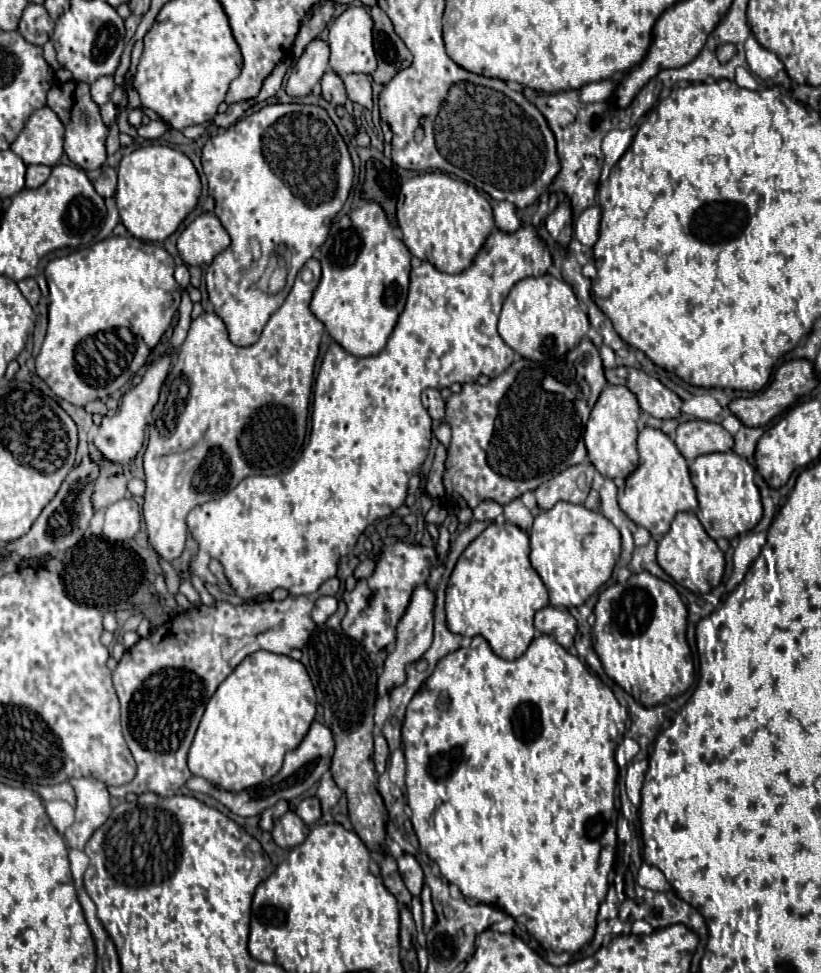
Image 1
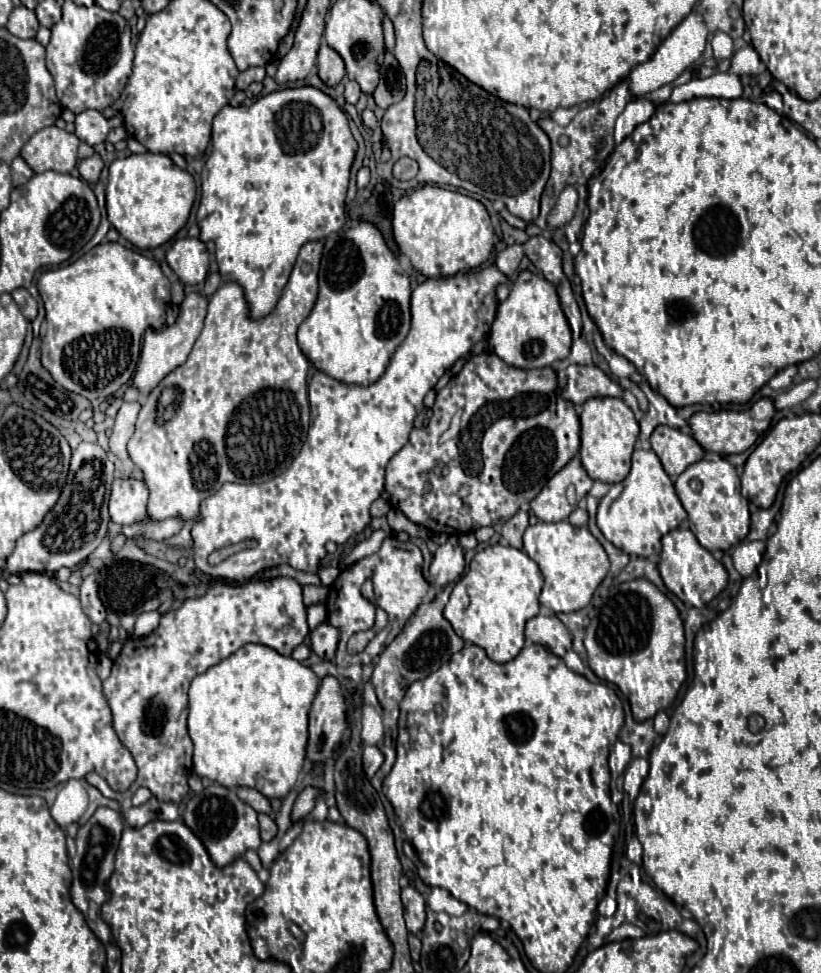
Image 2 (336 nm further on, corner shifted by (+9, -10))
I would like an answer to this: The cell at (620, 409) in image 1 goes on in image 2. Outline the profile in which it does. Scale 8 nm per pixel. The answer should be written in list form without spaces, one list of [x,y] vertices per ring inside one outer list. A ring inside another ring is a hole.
[[[589,398],[583,404],[581,420],[581,464],[591,480],[601,480],[607,484],[621,482],[629,474],[633,446],[639,436],[639,424],[631,408],[621,398]]]

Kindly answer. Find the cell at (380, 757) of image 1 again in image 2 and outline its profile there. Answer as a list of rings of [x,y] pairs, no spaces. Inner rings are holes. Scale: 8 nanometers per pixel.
[[[365,746],[363,750],[363,770],[367,774],[367,778],[373,778],[375,772],[381,768],[383,764],[383,754],[377,746]]]

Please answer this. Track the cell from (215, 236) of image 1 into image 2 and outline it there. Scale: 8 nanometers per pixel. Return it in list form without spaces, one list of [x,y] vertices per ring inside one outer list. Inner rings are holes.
[[[199,238],[175,240],[167,252],[167,264],[183,284],[201,284],[209,270],[209,252]]]

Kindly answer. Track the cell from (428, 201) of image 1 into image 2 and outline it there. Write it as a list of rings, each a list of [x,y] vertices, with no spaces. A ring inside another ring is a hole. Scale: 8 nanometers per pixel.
[[[421,186],[403,196],[392,213],[392,231],[399,250],[427,278],[479,268],[493,248],[493,226],[485,206],[471,196],[439,186]]]

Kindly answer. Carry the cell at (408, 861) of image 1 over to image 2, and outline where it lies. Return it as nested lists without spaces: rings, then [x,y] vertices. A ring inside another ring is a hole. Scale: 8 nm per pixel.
[[[407,886],[401,892],[401,900],[403,900],[403,908],[405,908],[405,922],[409,932],[419,932],[425,924],[425,898],[413,888]]]

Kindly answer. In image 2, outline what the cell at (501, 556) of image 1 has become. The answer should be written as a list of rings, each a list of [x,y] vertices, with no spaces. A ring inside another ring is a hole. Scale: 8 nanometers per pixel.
[[[487,546],[479,550],[469,572],[457,582],[445,606],[445,618],[455,634],[467,642],[481,646],[493,662],[513,660],[525,644],[525,624],[539,614],[539,592],[543,576],[539,566],[523,552],[511,546]]]

